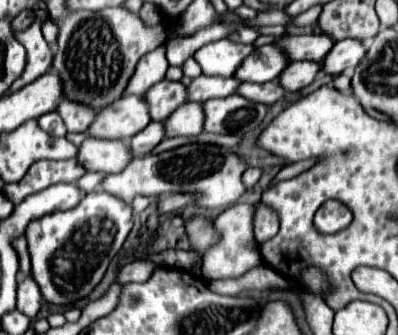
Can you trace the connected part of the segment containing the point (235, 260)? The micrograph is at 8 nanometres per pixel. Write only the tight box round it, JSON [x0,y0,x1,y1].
[202,203,262,279]

